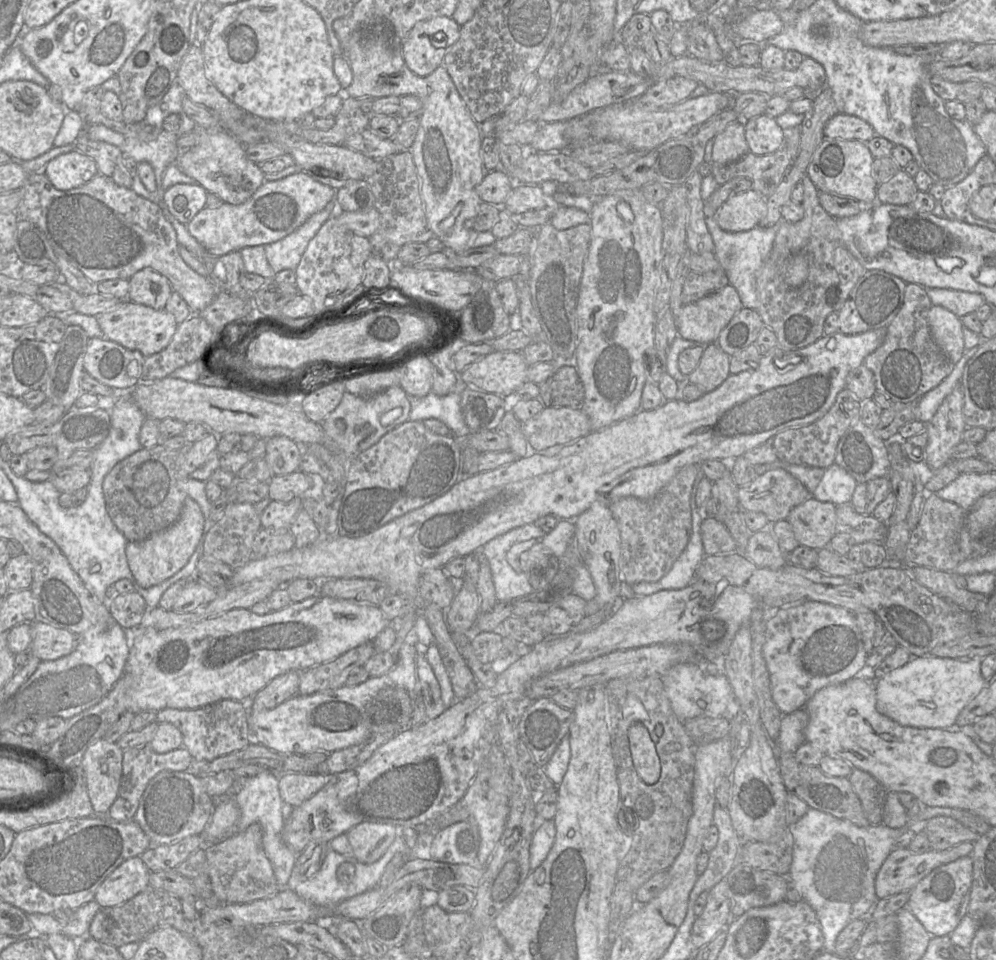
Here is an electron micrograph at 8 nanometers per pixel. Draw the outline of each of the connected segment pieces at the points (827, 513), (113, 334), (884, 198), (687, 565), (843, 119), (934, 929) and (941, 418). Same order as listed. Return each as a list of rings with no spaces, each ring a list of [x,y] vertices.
[[[810,498],[787,517],[800,546],[820,550],[829,546],[836,533],[836,505]]]
[[[124,300],[95,317],[104,338],[114,341],[129,350],[137,350],[145,357],[164,349],[171,341],[178,326],[174,316],[167,310],[155,310],[129,300]]]
[[[900,169],[890,180],[877,187],[877,203],[909,205],[918,193],[914,178]]]
[[[695,486],[691,497],[692,534],[689,542],[671,570],[656,582],[639,582],[632,584],[636,596],[647,596],[662,590],[679,590],[687,587],[696,579],[699,564],[706,556],[701,537],[701,523],[695,499]]]
[[[837,113],[824,127],[824,137],[844,140],[859,140],[866,143],[876,136],[873,127],[859,117]]]
[[[970,856],[942,865],[910,891],[906,907],[932,937],[949,936],[967,915],[972,877],[973,863]]]
[[[958,385],[945,397],[933,418],[925,423],[928,441],[924,461],[931,471],[947,465],[952,460],[954,447],[962,442],[962,434],[967,428],[963,404],[963,392]]]

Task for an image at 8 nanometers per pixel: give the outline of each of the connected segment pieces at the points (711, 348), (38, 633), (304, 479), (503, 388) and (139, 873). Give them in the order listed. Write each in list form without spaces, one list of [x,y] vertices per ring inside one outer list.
[[[716,343],[705,346],[696,369],[686,375],[689,384],[695,385],[703,393],[718,388],[730,375],[730,357]]]
[[[34,620],[31,624],[32,643],[29,652],[41,661],[56,660],[70,654],[77,646],[78,635]]]
[[[295,471],[285,475],[272,476],[268,484],[268,497],[271,500],[289,501],[301,498],[312,487],[312,479],[302,471]]]
[[[496,352],[470,364],[459,374],[464,387],[510,396],[527,382],[528,364],[520,352]]]
[[[140,856],[129,858],[102,882],[94,901],[101,909],[120,905],[149,887],[150,873]]]

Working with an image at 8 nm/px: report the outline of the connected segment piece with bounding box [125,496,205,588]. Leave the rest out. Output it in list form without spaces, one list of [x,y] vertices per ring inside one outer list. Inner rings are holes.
[[[187,496],[179,519],[165,530],[141,541],[128,541],[125,552],[136,582],[143,588],[158,585],[183,568],[195,552],[203,535],[205,518],[198,503]]]

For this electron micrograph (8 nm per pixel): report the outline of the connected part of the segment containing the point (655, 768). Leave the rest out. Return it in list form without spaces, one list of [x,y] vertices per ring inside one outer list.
[[[633,723],[628,730],[628,740],[638,776],[646,784],[656,783],[661,775],[661,763],[648,730],[641,723]]]

